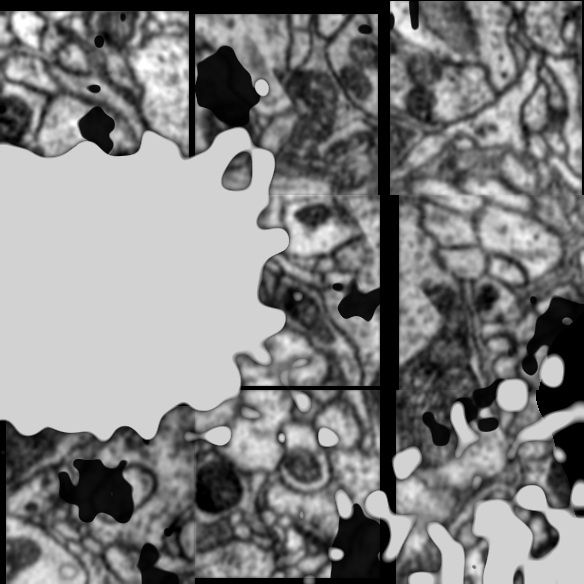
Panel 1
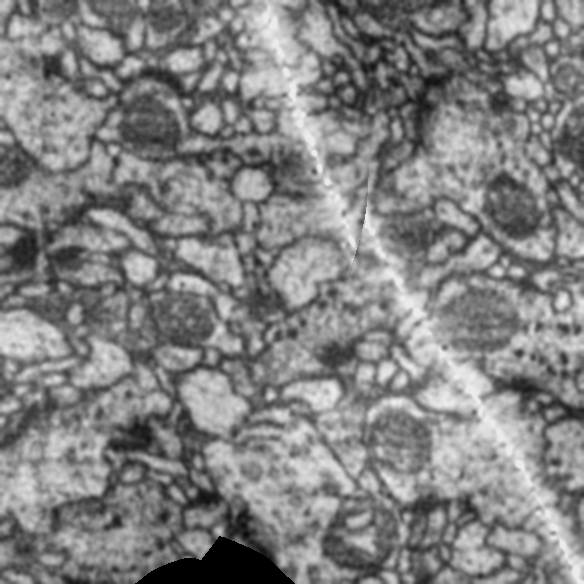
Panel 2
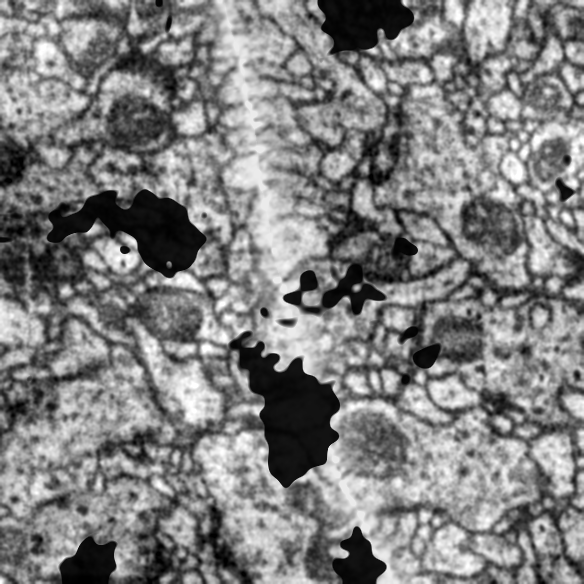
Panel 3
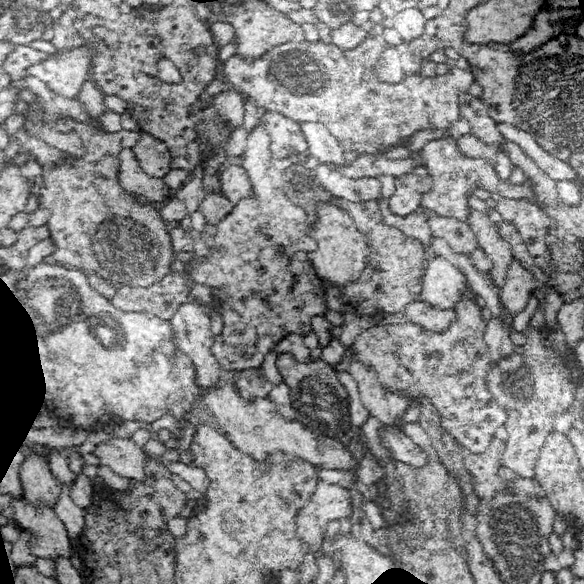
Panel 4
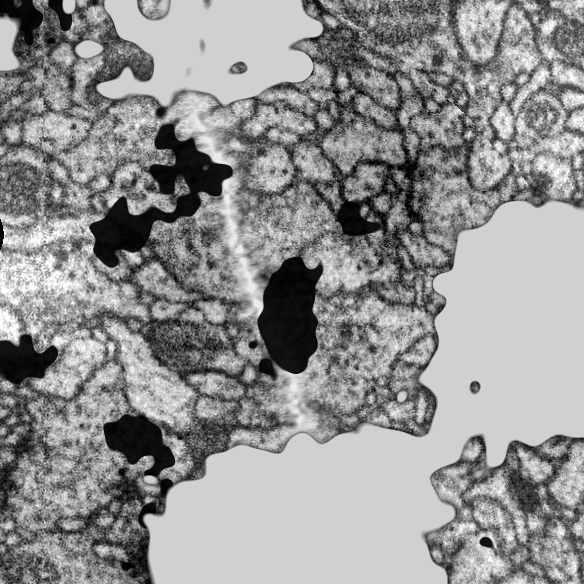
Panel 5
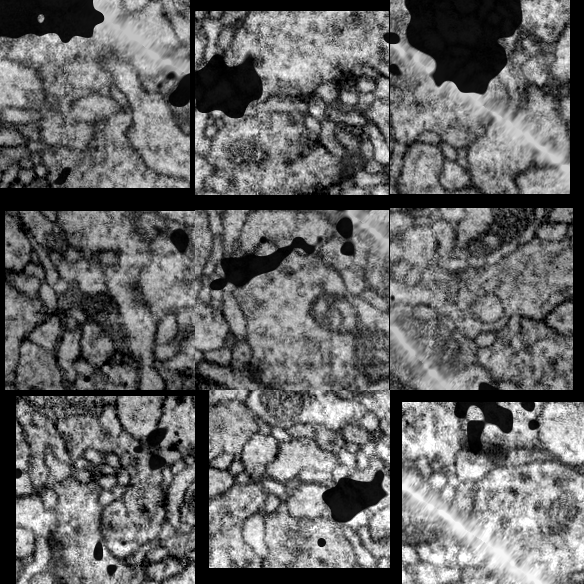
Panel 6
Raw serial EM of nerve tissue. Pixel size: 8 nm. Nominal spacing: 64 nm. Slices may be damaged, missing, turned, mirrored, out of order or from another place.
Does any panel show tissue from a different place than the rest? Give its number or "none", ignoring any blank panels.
1

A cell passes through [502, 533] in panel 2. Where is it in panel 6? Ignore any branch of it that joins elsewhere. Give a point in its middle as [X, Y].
[551, 189]

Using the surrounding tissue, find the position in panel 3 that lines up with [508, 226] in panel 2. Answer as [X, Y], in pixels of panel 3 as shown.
[486, 243]

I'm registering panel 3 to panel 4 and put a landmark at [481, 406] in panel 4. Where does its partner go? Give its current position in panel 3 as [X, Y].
[125, 160]

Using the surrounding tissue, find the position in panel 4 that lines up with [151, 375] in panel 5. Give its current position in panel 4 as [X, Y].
[298, 447]

